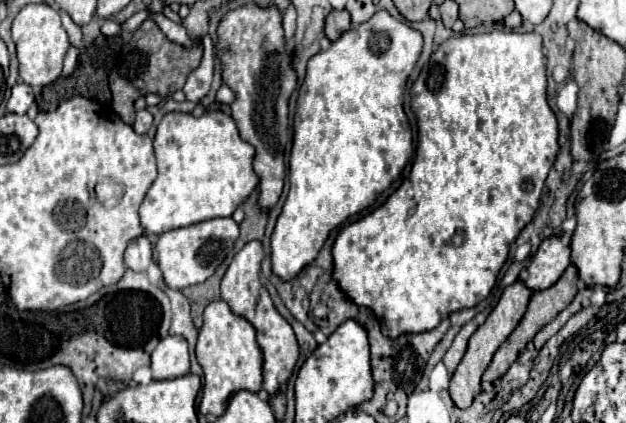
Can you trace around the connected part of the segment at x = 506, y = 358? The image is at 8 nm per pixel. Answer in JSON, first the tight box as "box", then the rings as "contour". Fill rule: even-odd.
{"box":[482,265,578,381],"contour":[[[570,265],[564,273],[562,273],[562,277],[558,279],[558,283],[554,283],[554,287],[548,287],[546,291],[536,291],[534,295],[532,295],[532,299],[530,299],[530,305],[528,305],[528,311],[524,313],[524,317],[522,317],[522,321],[518,323],[518,327],[512,331],[512,335],[500,345],[500,349],[496,351],[496,355],[494,355],[494,359],[492,359],[492,363],[488,365],[488,369],[486,369],[486,373],[484,373],[484,377],[482,377],[482,381],[496,381],[498,377],[502,377],[506,371],[508,371],[508,367],[518,359],[518,353],[532,341],[532,337],[544,327],[544,325],[548,325],[560,311],[564,311],[570,303],[572,303],[572,299],[574,299],[574,295],[578,293],[578,269],[574,267],[574,265]]]}

